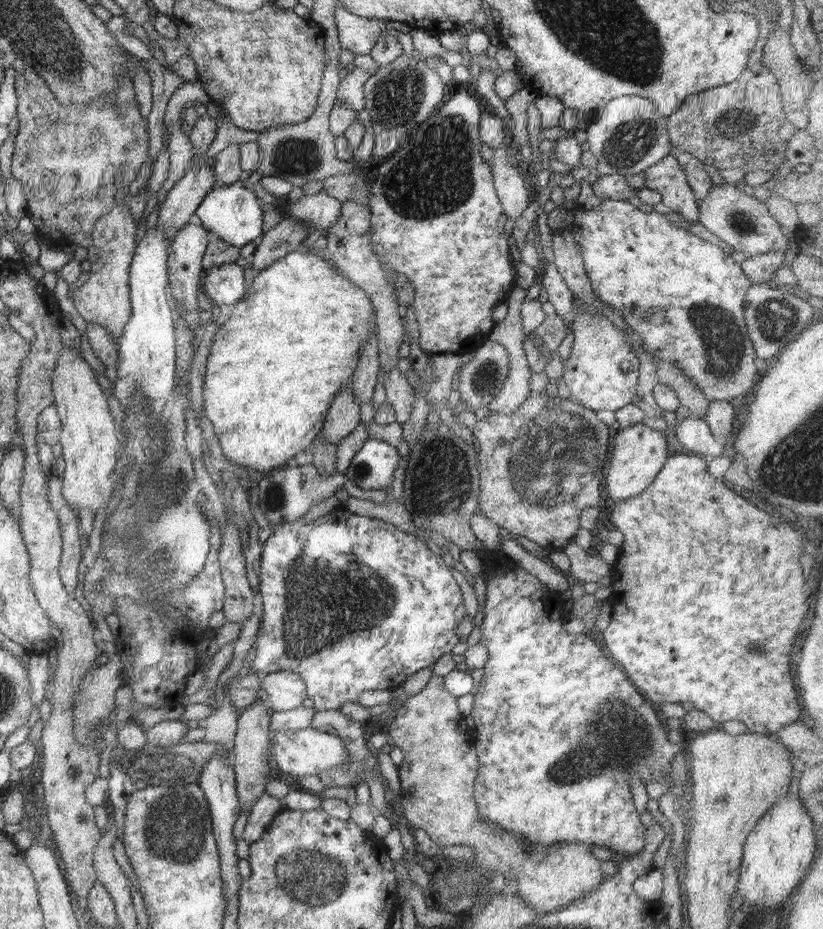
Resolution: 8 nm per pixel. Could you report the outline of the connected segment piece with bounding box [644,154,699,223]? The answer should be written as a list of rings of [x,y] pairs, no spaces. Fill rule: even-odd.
[[[666,155],[644,171],[644,188],[659,192],[662,204],[668,206],[670,212],[689,222],[698,222],[698,200],[688,185],[684,169],[672,155]]]

